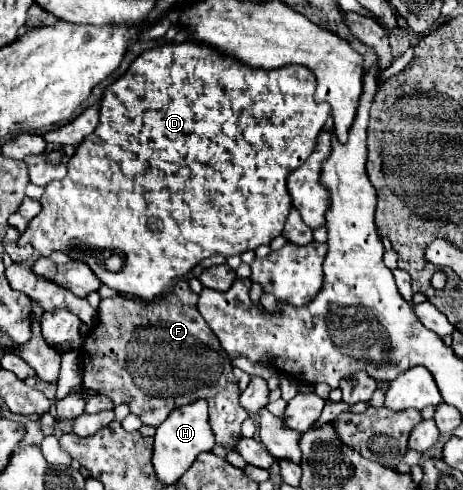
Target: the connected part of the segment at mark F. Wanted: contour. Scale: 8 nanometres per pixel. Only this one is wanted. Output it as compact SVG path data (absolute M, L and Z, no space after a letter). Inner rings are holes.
M179 280L175 288L151 302L123 296L101 300L95 328L101 328L101 332L93 332L81 350L87 388L111 398L113 404L129 404L131 414L153 428L167 418L171 408L207 400L215 442L225 450L235 450L247 410L239 404L239 386L233 378L231 360L217 342L217 336L205 326L197 310L197 294L185 280ZM103 328L113 328L111 336L105 336ZM211 390L217 392L211 394Z

